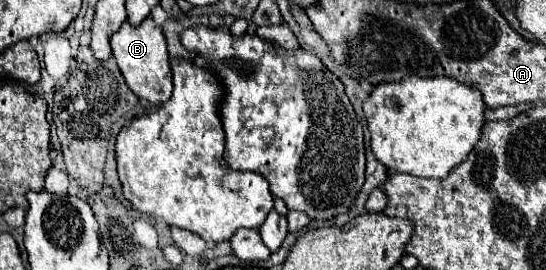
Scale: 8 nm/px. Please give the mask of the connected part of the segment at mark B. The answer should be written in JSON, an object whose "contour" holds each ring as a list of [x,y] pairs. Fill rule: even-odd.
{"contour":[[[147,17],[137,27],[125,21],[121,29],[111,35],[109,43],[111,43],[113,57],[119,65],[119,71],[125,77],[125,83],[129,85],[129,89],[139,99],[149,101],[151,105],[161,105],[163,101],[167,101],[167,97],[173,91],[173,77],[171,77],[171,67],[169,67],[167,43],[165,43],[161,27],[157,27],[151,17]]]}

